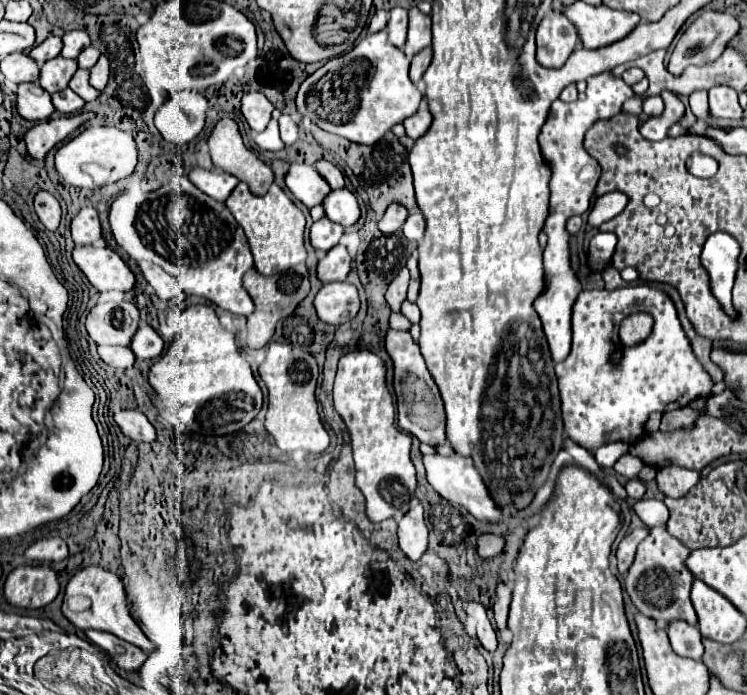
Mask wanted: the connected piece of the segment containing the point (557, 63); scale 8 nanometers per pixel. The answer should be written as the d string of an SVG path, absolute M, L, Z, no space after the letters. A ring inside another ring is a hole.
M549 11L537 27L537 61L543 67L559 69L565 65L577 43L575 27L559 11Z

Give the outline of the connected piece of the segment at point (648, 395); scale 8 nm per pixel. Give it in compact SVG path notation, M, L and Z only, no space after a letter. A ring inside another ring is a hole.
M647 283L615 291L583 291L573 307L571 353L555 365L555 373L561 401L565 401L565 433L591 453L615 441L637 443L645 437L645 423L651 413L663 415L687 407L695 399L707 399L715 385L695 357L671 297ZM633 313L649 313L655 325L643 343L625 347L619 339L619 323ZM615 351L621 353L617 365L609 361Z

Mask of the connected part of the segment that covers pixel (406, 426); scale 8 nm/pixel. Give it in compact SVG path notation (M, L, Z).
M387 329L385 349L393 359L393 389L397 397L397 423L405 433L415 435L421 443L443 445L445 437L445 411L439 389L425 365L425 359L419 353L419 345L413 341L409 331Z

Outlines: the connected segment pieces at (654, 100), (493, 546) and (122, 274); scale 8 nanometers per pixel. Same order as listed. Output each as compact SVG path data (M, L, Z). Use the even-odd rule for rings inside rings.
M655 95L655 97L649 97L649 99L645 101L643 109L647 109L647 115L649 115L649 117L657 117L657 115L663 113L665 103L663 103L663 99L661 99L659 95Z
M483 533L477 539L477 553L481 559L493 559L499 555L505 547L505 537L503 535L493 535L493 533Z
M101 238L87 247L75 247L73 261L97 291L131 291L135 275L106 244Z

